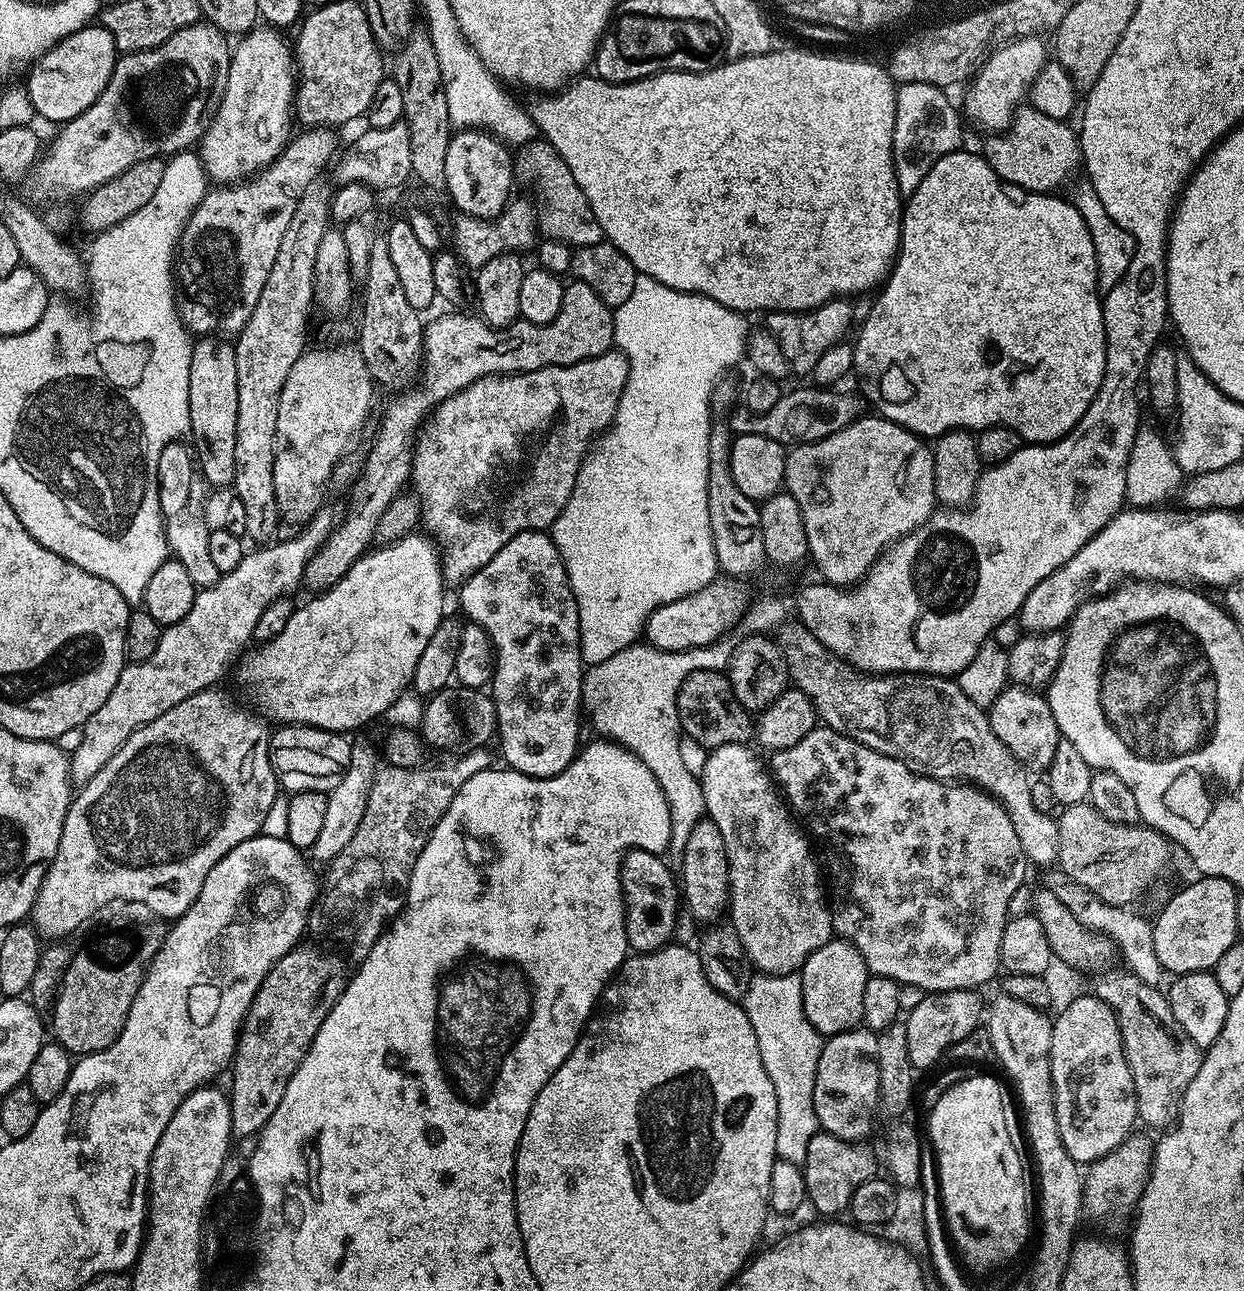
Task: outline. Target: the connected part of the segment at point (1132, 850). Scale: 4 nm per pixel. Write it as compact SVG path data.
M1087 802L1067 805L1061 812L1064 813L1058 816L1058 854L1056 855L1058 867L1067 876L1074 878L1078 886L1086 886L1086 890L1098 894L1102 902L1121 906L1131 905L1133 903L1131 900L1149 886L1168 860L1169 841L1161 832L1155 832L1153 828L1140 824L1110 822L1102 818L1102 814L1098 814L1098 810Z

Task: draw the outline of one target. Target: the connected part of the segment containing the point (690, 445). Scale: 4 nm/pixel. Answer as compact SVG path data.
M637 275L634 290L626 302L614 309L612 318L612 338L615 347L624 353L628 360L628 377L626 386L620 395L620 401L612 421L606 431L591 445L590 451L580 463L580 469L574 482L574 490L560 512L559 518L552 524L550 535L556 543L556 549L564 560L564 568L568 571L568 585L578 606L578 622L580 623L580 658L585 665L591 666L604 662L618 654L618 650L628 648L641 639L645 631L648 616L655 608L674 602L691 592L703 592L708 584L718 575L714 542L710 530L710 510L708 509L708 430L710 419L710 399L718 386L720 374L727 364L736 364L746 352L747 326L745 317L733 308L714 302L714 298L700 296L697 292L679 292L670 286L662 286L649 276Z

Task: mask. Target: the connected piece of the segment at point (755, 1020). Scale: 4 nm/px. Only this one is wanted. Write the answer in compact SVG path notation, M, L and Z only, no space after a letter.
M753 975L742 997L742 1007L746 1018L750 1018L750 1026L754 1026L754 1034L758 1038L758 1050L762 1054L762 1066L766 1066L766 1074L770 1074L770 1082L774 1082L774 1094L778 1098L776 1155L779 1159L791 1164L803 1165L806 1158L806 1146L810 1146L810 1138L814 1138L820 1128L818 1118L814 1114L814 1078L818 1070L822 1037L814 1030L814 1026L810 1026L804 1013L802 982L799 975Z

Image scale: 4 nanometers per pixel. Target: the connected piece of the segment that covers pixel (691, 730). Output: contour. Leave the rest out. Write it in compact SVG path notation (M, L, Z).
M694 670L682 682L676 699L678 718L685 737L688 736L704 750L711 750L727 744L748 744L754 736L754 720L748 709L742 707L727 675L723 671Z

